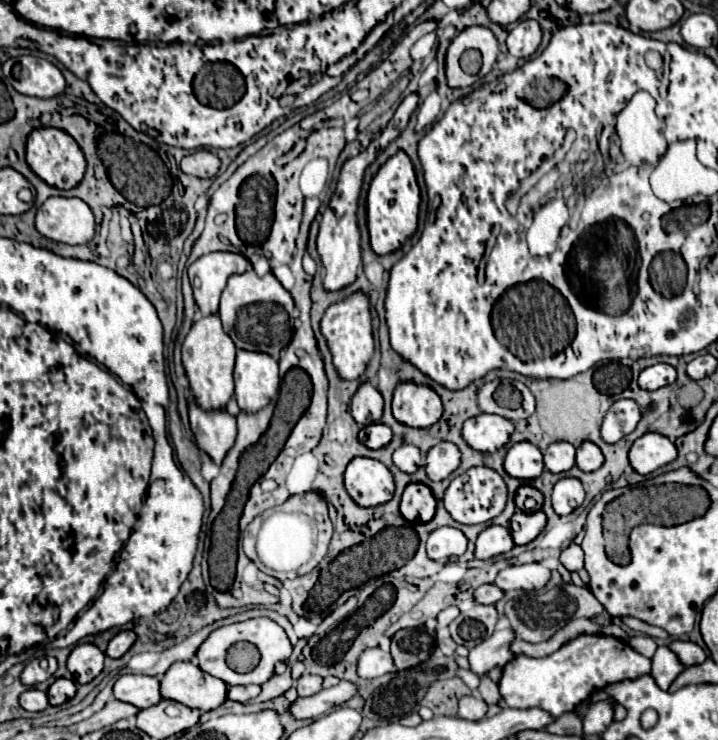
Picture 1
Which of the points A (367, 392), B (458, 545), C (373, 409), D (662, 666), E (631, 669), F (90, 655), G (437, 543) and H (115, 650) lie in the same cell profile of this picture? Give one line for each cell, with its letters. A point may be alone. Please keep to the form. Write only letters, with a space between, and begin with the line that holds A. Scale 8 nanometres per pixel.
A C
B G
D
E
F
H

